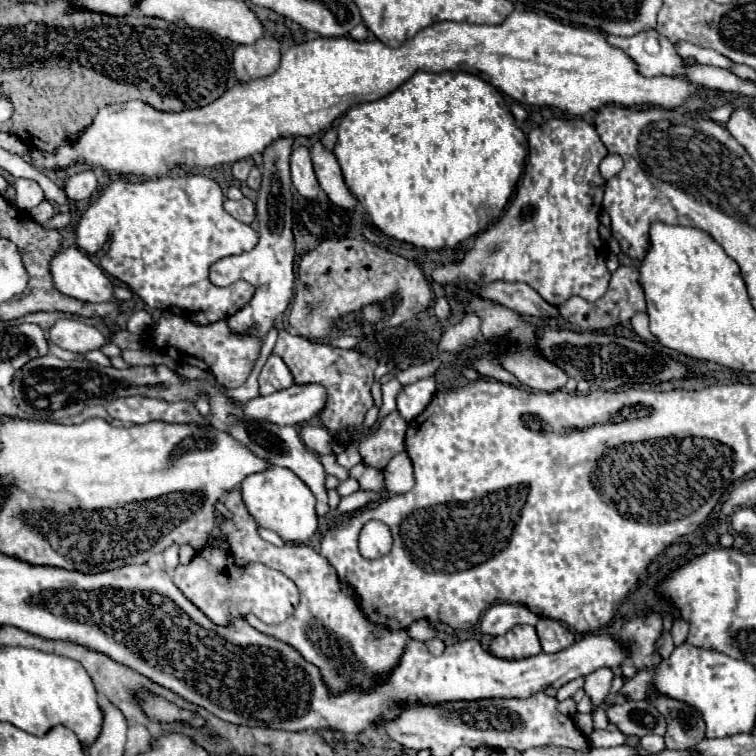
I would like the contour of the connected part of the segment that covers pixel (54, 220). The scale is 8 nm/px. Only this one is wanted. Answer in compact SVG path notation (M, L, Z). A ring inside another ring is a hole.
M58 213L47 222L41 223L45 228L63 229L66 228L71 222L70 213Z

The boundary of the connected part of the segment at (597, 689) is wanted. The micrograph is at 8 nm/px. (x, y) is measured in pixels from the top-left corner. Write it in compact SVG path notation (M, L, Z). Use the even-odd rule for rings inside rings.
M599 668L593 674L585 676L585 694L591 698L593 710L599 708L603 704L603 700L607 698L609 690L611 690L611 682L613 682L613 670L609 668Z

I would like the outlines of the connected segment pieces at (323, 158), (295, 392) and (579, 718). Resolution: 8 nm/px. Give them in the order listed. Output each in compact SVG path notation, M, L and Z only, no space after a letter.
M317 142L311 150L313 156L313 166L315 166L315 174L317 180L323 188L323 192L329 196L329 200L345 210L353 210L357 206L357 198L351 194L349 186L343 180L341 168L333 156L333 152L327 152L321 142Z
M319 384L297 386L279 390L271 396L257 396L243 406L249 420L267 420L279 426L295 426L311 420L325 404L325 388Z
M593 712L591 714L575 714L573 720L583 736L589 736L593 732Z

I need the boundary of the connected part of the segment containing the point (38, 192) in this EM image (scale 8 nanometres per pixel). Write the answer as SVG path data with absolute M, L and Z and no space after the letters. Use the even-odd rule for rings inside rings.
M17 178L17 180L15 180L15 190L17 190L15 206L17 206L19 210L31 210L31 208L35 208L39 202L45 200L43 190L39 188L39 184L37 184L35 180Z

